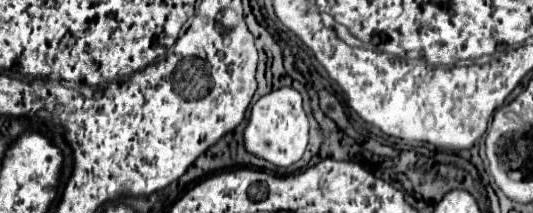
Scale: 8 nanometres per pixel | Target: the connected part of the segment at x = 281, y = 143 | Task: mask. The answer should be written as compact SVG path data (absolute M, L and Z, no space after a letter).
M280 88L264 94L250 112L250 122L244 128L246 152L272 162L274 166L290 166L304 156L308 144L308 120L302 108L302 96L294 88Z

